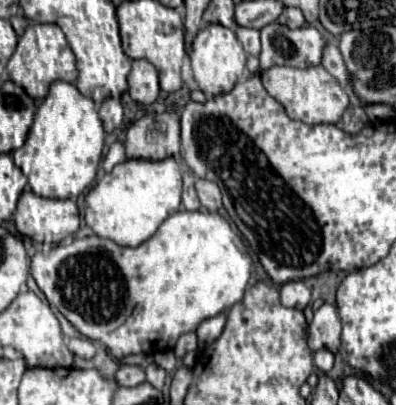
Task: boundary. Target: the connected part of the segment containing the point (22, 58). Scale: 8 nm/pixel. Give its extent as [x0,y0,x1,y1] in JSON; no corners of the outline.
[8,23,78,99]

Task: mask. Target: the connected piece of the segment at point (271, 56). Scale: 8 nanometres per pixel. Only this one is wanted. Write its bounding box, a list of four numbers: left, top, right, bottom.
[260,23,326,71]

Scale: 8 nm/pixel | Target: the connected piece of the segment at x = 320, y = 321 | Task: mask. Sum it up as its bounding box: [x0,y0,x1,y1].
[308,303,342,353]

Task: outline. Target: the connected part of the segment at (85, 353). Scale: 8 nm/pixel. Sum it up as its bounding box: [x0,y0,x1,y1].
[68,337,96,359]

